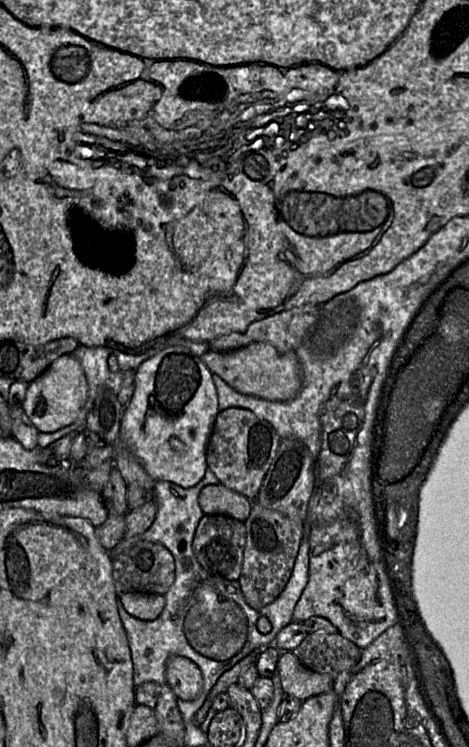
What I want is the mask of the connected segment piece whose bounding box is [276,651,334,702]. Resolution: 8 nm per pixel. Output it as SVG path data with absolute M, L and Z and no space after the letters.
M281 651L276 670L285 695L302 702L328 692L333 687L334 679L330 675L310 670L292 651Z

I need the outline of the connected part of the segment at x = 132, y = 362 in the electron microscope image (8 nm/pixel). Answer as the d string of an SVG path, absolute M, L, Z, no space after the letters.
M171 338L158 345L155 345L148 349L147 351L141 354L127 354L115 349L111 349L108 347L87 347L84 345L79 344L78 347L71 352L70 354L73 355L78 361L80 362L82 369L84 371L87 383L88 383L88 396L87 400L81 409L77 419L70 425L59 429L57 431L51 433L44 433L39 432L38 434L38 444L40 447L46 447L49 444L59 440L63 436L70 434L70 433L80 433L84 431L84 425L86 423L86 418L89 411L92 409L95 398L98 394L99 388L107 386L109 387L114 393L118 393L124 378L124 374L128 370L137 370L137 368L146 360L154 357L156 354L161 352L162 350L172 347L172 346L182 346L189 349L193 354L200 357L202 354L209 350L209 344L207 342L196 342L191 341L185 338Z

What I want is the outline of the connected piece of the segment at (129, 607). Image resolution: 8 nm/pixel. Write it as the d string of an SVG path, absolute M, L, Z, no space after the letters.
M128 592L118 599L131 616L146 621L159 617L166 604L165 596L161 594Z

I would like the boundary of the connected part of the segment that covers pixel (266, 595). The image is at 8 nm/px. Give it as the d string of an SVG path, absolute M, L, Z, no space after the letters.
M253 501L244 524L243 567L238 581L248 605L260 609L276 600L286 586L299 550L304 523L299 517L289 517Z

